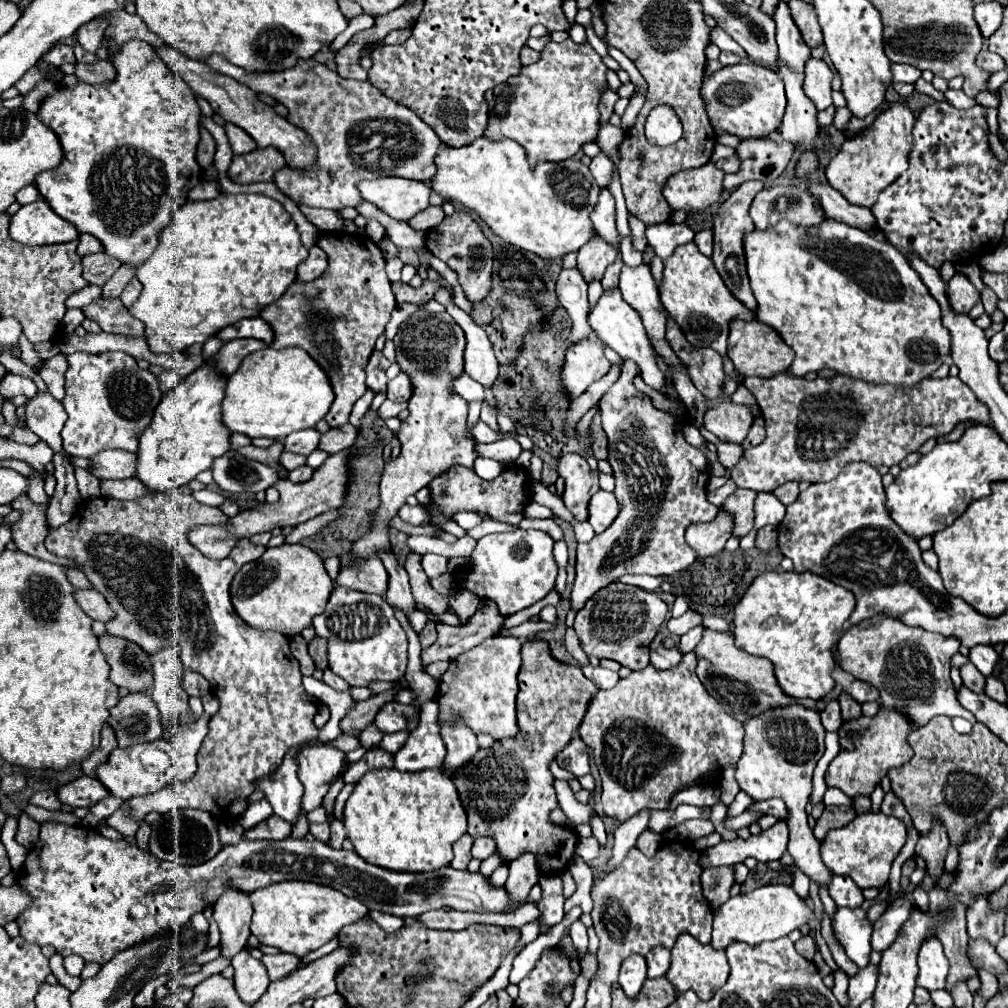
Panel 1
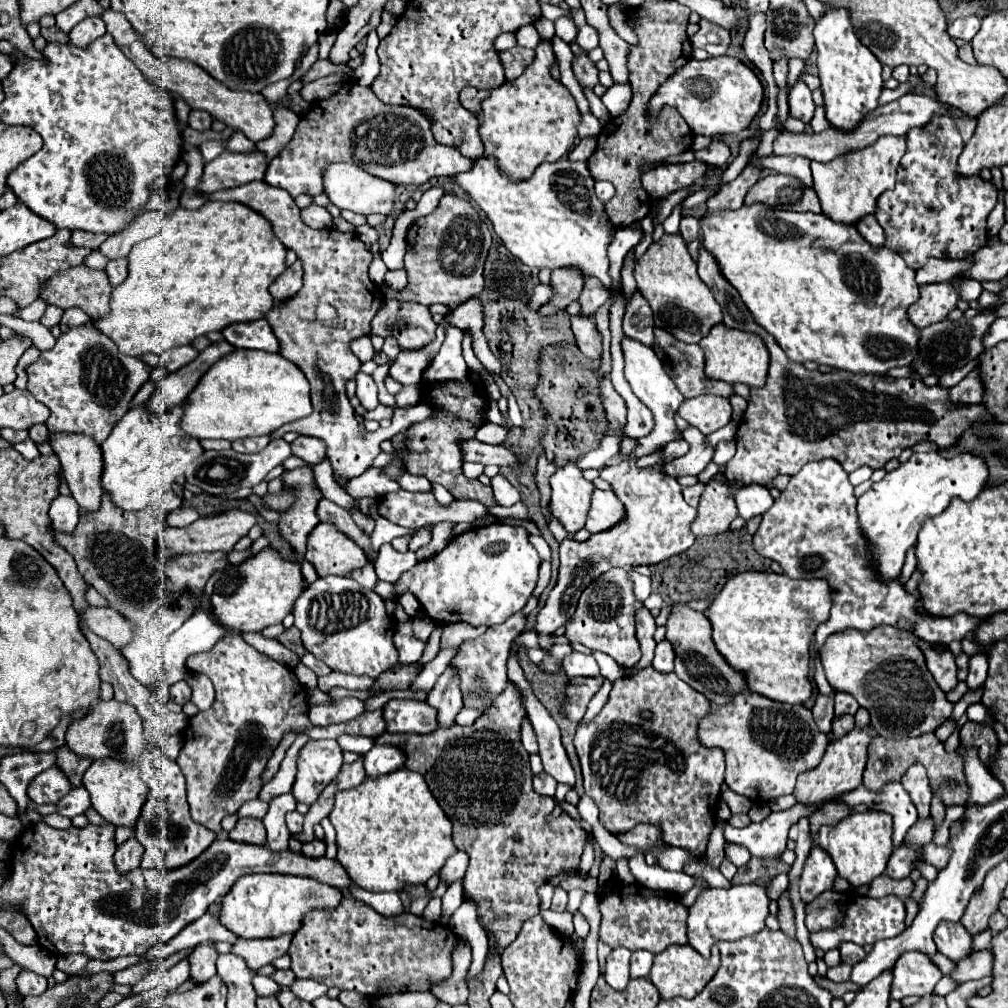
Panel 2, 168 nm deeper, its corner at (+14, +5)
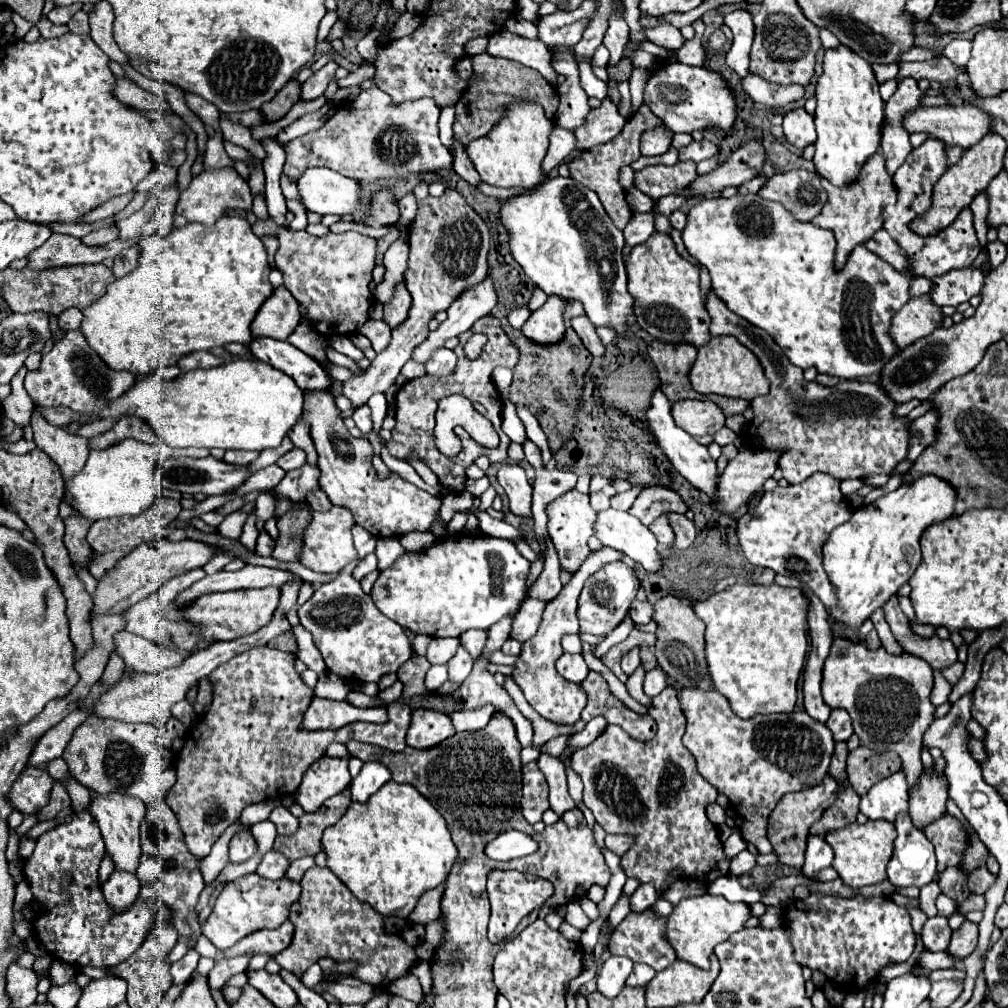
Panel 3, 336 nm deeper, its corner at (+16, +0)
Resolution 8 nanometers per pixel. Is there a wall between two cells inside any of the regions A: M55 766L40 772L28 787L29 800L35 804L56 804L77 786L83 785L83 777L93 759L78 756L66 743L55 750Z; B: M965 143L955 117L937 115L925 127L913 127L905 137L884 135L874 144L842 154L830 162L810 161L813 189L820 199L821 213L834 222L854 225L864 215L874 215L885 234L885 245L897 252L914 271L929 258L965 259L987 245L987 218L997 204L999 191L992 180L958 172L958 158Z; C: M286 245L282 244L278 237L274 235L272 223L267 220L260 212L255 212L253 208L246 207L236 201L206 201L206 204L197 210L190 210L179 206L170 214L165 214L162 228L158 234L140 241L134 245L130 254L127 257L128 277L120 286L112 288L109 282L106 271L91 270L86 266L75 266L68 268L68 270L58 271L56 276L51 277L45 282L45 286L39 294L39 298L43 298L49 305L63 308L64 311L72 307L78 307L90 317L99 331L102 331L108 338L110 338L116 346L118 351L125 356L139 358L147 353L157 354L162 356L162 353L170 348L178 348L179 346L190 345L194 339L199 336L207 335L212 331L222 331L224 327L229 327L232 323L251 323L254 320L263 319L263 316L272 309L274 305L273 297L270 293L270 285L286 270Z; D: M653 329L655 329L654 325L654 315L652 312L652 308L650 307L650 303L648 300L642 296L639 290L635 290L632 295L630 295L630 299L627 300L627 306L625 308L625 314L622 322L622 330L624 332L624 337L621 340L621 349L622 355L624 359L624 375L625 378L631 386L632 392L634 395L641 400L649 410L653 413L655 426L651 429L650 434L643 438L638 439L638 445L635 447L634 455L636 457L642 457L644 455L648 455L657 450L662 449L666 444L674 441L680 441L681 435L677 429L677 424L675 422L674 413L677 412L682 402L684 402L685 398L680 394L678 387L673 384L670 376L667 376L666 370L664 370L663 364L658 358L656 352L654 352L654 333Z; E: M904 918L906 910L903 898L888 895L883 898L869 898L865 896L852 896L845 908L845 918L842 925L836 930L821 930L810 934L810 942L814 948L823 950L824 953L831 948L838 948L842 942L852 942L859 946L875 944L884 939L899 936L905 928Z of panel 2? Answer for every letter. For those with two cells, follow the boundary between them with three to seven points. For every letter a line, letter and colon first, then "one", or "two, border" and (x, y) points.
A: two, border (55, 766), (66, 776), (75, 786)
B: two, border (905, 137), (905, 151), (896, 168), (894, 185), (877, 198), (873, 214)
C: two, border (113, 288), (110, 294), (108, 313), (93, 321)
D: two, border (624, 335), (628, 335), (652, 347)
E: one

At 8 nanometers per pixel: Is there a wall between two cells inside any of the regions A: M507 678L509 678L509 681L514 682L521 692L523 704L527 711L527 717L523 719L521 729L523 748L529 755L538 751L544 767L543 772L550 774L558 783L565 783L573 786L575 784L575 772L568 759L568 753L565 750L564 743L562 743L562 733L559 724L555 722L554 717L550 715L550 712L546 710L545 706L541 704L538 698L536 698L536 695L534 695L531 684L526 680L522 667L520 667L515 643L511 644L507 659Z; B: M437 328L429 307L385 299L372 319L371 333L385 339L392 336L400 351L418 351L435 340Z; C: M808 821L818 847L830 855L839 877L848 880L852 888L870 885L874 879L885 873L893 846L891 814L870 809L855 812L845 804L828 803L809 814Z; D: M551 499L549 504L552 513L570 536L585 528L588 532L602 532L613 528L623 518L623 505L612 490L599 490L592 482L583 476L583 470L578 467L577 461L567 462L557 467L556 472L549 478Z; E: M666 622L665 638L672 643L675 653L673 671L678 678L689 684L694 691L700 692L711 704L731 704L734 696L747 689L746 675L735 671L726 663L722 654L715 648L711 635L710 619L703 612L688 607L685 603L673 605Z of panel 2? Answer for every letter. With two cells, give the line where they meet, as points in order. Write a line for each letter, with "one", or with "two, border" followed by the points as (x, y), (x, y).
A: two, border (526, 718), (529, 720), (535, 734), (535, 747), (537, 750)
B: one
C: two, border (852, 810), (836, 823), (823, 824), (818, 829), (816, 837)
D: two, border (595, 488), (590, 496), (584, 527)
E: one

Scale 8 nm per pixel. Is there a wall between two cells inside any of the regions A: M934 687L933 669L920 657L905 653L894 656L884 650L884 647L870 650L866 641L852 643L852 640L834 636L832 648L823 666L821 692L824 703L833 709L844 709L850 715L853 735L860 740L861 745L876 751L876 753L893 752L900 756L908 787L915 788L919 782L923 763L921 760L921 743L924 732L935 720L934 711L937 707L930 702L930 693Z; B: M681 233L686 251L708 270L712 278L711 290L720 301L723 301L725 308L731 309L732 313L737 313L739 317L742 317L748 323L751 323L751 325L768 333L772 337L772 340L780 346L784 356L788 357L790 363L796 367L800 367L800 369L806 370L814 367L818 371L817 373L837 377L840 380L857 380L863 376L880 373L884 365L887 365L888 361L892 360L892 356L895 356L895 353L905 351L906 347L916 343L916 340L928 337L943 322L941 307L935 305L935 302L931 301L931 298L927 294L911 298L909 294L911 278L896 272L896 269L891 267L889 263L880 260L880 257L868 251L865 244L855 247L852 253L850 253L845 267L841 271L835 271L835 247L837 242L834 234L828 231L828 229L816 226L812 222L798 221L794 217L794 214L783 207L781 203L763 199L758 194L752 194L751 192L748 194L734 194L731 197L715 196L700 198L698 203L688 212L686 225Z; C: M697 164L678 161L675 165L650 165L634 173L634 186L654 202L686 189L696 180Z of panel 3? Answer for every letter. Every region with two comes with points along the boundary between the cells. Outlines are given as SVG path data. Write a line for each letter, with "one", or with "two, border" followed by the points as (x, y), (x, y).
A: one
B: two, border (911, 298), (891, 317), (887, 331), (897, 351)
C: one

